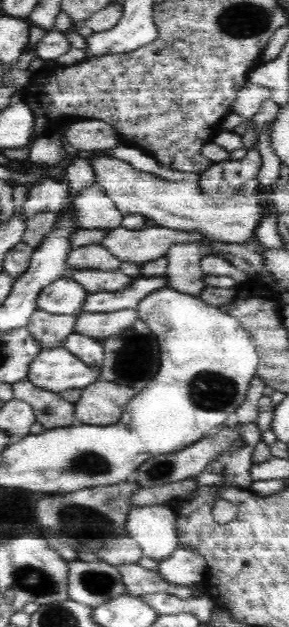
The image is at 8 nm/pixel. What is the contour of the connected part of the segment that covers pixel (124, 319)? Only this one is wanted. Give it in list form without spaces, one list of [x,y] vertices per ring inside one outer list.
[[[134,308],[110,312],[81,312],[77,315],[74,331],[87,337],[103,340],[132,326],[138,319],[138,311]]]

